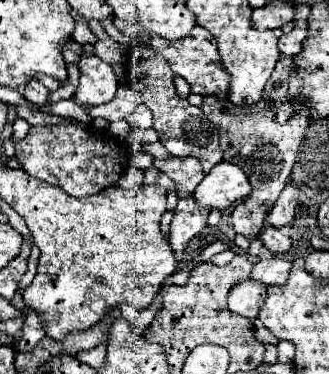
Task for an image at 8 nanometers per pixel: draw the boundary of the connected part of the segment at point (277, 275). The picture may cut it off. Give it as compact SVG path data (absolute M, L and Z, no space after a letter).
M268 255L260 263L254 265L250 279L264 285L284 285L288 279L290 261L284 255Z

